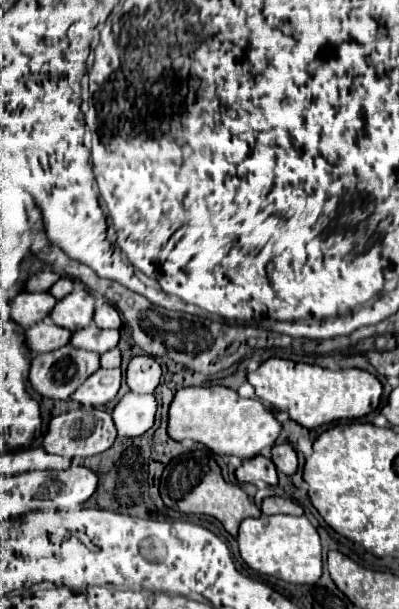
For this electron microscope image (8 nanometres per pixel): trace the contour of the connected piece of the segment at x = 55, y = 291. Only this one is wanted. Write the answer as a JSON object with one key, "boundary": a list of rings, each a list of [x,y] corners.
{"boundary":[[[62,276],[62,278],[50,288],[50,294],[52,294],[56,300],[62,300],[64,296],[68,296],[68,294],[72,292],[72,288],[74,288],[74,282],[72,282],[70,278]]]}

